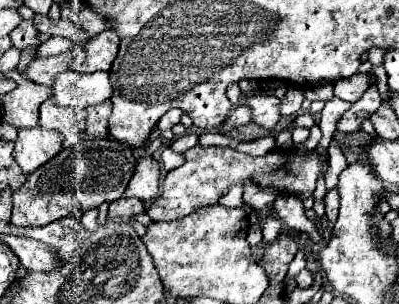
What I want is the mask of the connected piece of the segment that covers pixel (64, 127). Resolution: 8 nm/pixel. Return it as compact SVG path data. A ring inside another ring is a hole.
M53 98L45 100L41 104L39 114L39 126L41 128L53 128L63 134L63 144L67 148L79 144L85 136L85 120L77 116L73 108L59 108Z

